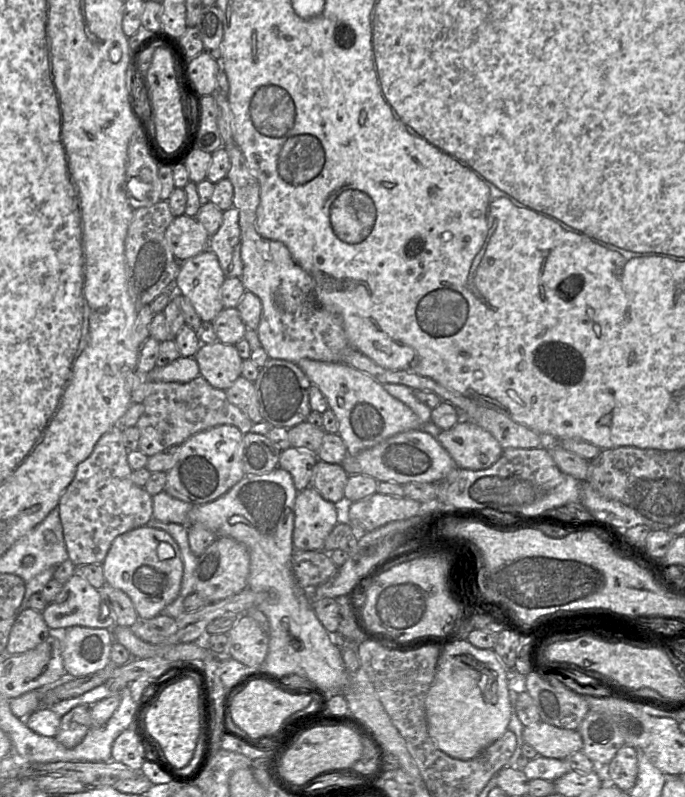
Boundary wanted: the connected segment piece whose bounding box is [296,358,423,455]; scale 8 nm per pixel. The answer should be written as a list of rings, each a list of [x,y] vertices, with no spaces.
[[[304,358],[296,364],[306,374],[312,385],[317,386],[325,396],[329,408],[337,418],[338,434],[344,441],[349,455],[356,455],[360,451],[371,448],[395,434],[422,429],[423,424],[418,416],[406,404],[391,396],[381,383],[367,373],[343,362],[323,362]]]

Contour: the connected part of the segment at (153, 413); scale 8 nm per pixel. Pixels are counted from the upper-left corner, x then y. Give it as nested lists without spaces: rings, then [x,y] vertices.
[[[200,375],[187,383],[149,382],[149,393],[142,404],[144,412],[135,426],[140,433],[138,451],[147,457],[172,446],[180,446],[194,434],[216,426],[235,426],[246,434],[253,424],[238,407],[229,402],[224,390],[214,388]]]

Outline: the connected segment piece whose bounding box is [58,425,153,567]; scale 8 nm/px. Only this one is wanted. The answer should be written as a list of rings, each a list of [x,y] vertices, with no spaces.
[[[115,425],[101,436],[91,455],[77,466],[74,479],[62,493],[58,503],[66,550],[69,559],[77,567],[102,564],[117,536],[146,526],[153,518],[153,496],[135,485],[131,479],[132,469],[127,461],[128,450],[123,443],[122,430],[123,428]]]

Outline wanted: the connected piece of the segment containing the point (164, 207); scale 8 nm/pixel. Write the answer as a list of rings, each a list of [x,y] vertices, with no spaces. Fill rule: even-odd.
[[[161,200],[152,206],[134,209],[125,239],[125,257],[130,294],[138,309],[150,305],[165,290],[174,289],[172,287],[180,269],[180,261],[165,238],[166,229],[174,217],[168,201]]]

